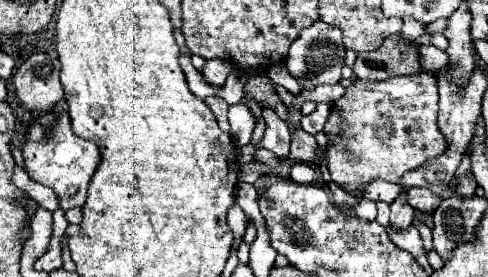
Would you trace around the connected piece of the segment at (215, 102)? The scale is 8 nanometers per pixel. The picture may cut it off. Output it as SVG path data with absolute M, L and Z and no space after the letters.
M208 96L204 102L206 102L208 108L216 114L220 128L222 128L224 132L230 132L230 124L228 124L228 104L226 104L220 96Z

